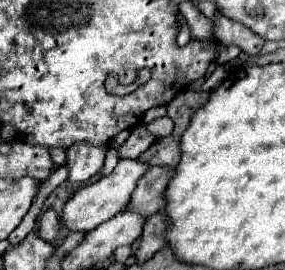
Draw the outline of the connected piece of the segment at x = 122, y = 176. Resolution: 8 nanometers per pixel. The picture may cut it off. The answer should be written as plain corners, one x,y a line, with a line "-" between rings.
120,160
118,166
104,178
100,178
94,184
82,186
76,190
76,194
66,202
62,212
62,226
68,232
88,232
100,226
102,222
110,220
118,212
122,212
128,206
130,194
136,188
136,182
142,178
142,174
148,170
148,164
140,164
140,160

